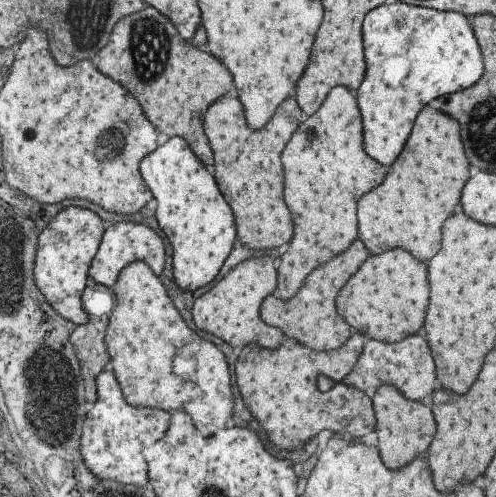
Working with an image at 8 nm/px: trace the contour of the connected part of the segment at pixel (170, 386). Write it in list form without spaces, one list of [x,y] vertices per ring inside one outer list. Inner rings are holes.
[[[135,261],[127,264],[117,275],[111,289],[114,292],[115,303],[109,312],[104,343],[109,355],[108,369],[113,373],[127,404],[151,406],[163,410],[183,408],[193,418],[195,428],[203,436],[209,436],[217,428],[223,428],[233,414],[233,394],[231,394],[229,366],[221,350],[183,324],[179,312],[175,310],[166,293],[166,288],[161,284],[160,277],[153,274],[144,262]]]

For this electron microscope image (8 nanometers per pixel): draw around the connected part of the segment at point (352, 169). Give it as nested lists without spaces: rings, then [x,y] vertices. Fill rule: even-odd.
[[[337,86],[329,90],[325,104],[299,124],[281,152],[283,198],[293,216],[293,236],[285,254],[279,256],[276,269],[275,290],[283,302],[295,296],[303,278],[315,266],[343,252],[355,240],[355,202],[363,192],[375,188],[375,184],[381,184],[385,178],[387,168],[365,154],[361,132],[355,97],[345,86]]]

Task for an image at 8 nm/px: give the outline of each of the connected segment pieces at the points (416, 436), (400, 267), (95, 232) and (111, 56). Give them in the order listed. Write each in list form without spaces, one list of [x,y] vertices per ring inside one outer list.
[[[381,384],[374,392],[372,409],[374,412],[374,430],[377,434],[377,450],[387,468],[399,468],[413,460],[413,456],[425,452],[429,446],[433,432],[435,432],[435,422],[427,406],[421,402],[405,400],[393,386]]]
[[[393,248],[377,256],[367,256],[357,272],[337,292],[337,314],[367,338],[396,343],[401,334],[413,334],[423,324],[423,312],[427,306],[427,270],[425,264],[413,258],[409,252]]]
[[[70,206],[49,219],[36,240],[32,266],[35,286],[55,314],[77,326],[87,324],[88,321],[80,298],[104,229],[103,221],[97,214],[85,208]]]
[[[143,6],[139,12],[121,18],[113,26],[109,42],[97,52],[94,62],[99,72],[113,82],[119,82],[135,96],[139,108],[156,132],[163,133],[167,138],[185,140],[201,164],[209,166],[213,162],[213,154],[203,134],[201,116],[215,98],[231,88],[231,74],[215,56],[181,40],[165,16],[155,8]]]

